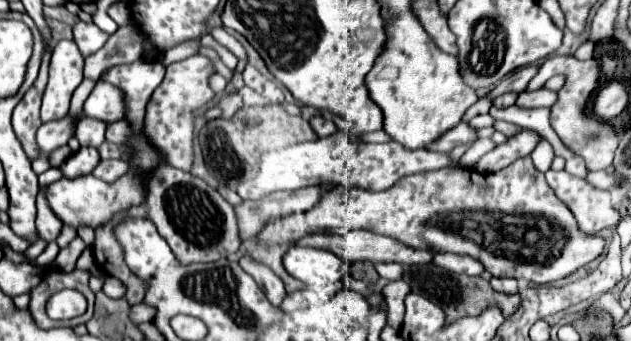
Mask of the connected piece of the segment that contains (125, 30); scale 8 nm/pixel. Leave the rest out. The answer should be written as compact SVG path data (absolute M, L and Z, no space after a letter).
M131 24L121 26L115 34L109 36L109 40L99 52L85 58L83 75L97 82L99 74L107 66L127 64L127 62L137 60L139 56L141 56L141 32Z

